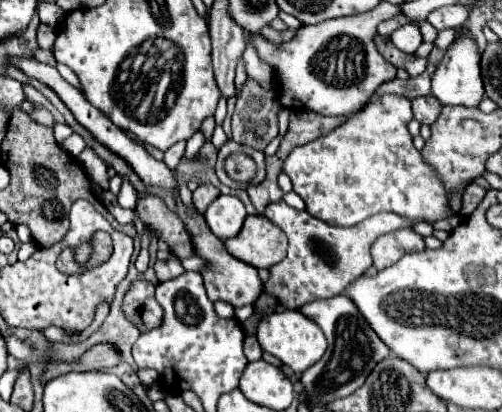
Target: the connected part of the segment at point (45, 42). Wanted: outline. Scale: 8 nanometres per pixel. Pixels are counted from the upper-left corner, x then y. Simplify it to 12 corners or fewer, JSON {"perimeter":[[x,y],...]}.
{"perimeter":[[40,23],[38,45],[52,49],[56,39],[56,29]]}

